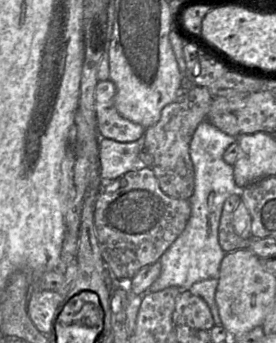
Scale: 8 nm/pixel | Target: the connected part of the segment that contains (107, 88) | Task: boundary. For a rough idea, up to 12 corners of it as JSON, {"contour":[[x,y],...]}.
{"contour":[[116,86],[95,88],[100,138],[142,139],[145,128],[121,116],[114,105]]}

